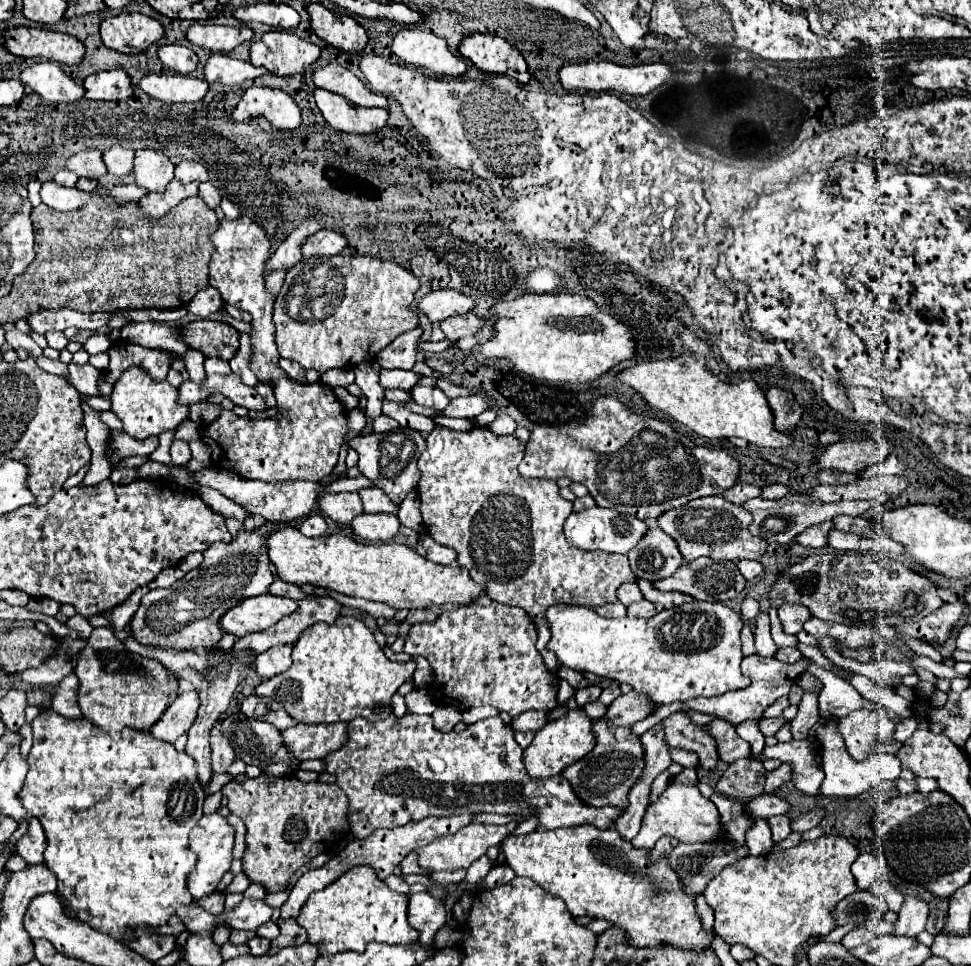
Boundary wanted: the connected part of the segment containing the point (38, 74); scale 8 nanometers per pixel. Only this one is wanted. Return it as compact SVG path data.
M48 60L28 66L20 74L20 80L28 84L36 94L40 94L46 102L74 102L84 96L84 88L68 78L58 64Z

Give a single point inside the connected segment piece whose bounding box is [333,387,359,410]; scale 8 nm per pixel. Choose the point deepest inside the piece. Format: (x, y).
(350, 402)

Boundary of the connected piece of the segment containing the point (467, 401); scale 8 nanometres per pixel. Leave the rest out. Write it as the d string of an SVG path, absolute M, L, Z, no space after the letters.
M466 396L466 398L454 398L448 408L444 410L446 416L452 418L476 418L478 414L488 410L488 402L482 396Z

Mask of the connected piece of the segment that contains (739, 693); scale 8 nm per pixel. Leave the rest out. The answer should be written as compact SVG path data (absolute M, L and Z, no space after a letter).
M746 656L741 663L741 671L744 676L750 678L750 686L741 690L730 691L722 696L712 698L692 698L692 700L686 700L686 702L674 702L674 704L668 704L668 706L660 706L648 720L642 720L640 724L634 724L632 730L636 730L636 734L644 734L646 730L650 730L654 724L666 720L668 716L672 716L674 712L682 712L682 710L698 710L698 712L706 712L706 714L714 714L718 718L724 718L728 720L730 724L740 724L744 720L750 720L750 718L756 718L760 720L762 718L762 712L772 704L776 702L780 696L786 696L790 692L790 686L792 686L792 678L796 678L798 674L806 672L808 666L812 664L812 660L808 658L802 658L798 660L796 664L784 664L784 662L778 662L774 658L762 658L762 656Z

